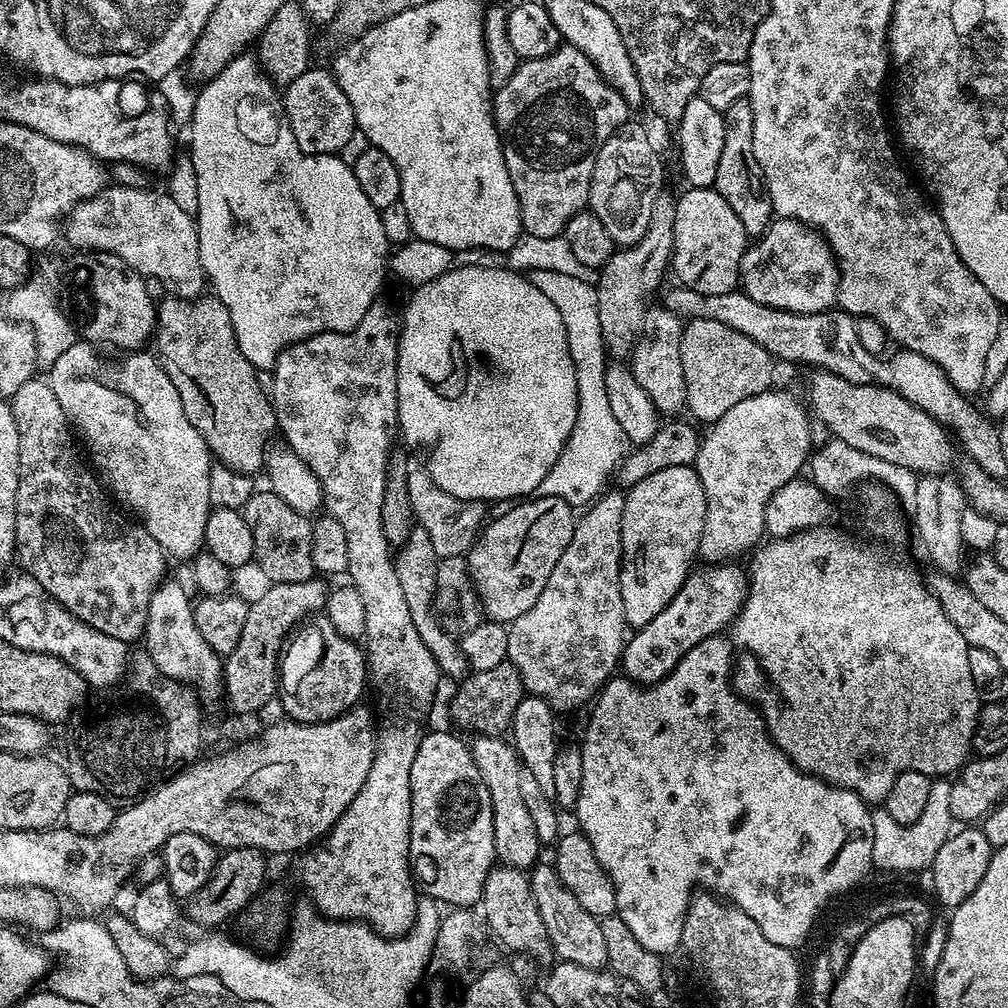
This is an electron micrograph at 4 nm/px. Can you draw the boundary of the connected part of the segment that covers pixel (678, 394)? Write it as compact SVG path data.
M663 306L649 307L644 313L643 328L630 351L630 371L661 414L676 412L686 404L686 378L682 370L683 333L684 324L680 317Z

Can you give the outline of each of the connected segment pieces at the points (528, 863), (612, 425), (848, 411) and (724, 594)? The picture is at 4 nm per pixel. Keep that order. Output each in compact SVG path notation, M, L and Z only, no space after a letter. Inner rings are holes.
M473 735L470 740L472 757L490 790L490 802L494 810L494 844L496 846L496 860L505 868L528 870L541 859L542 845L538 834L534 830L534 821L530 818L530 810L526 810L526 802L522 802L522 782L520 773L522 765L514 751L513 745L507 739L498 736Z
M534 270L527 273L527 278L538 286L538 290L542 290L542 294L546 294L546 298L550 298L550 302L554 302L554 306L558 306L558 314L562 314L562 326L566 326L566 342L570 346L570 358L574 362L578 382L578 414L574 430L558 462L554 462L546 478L538 482L535 495L562 498L573 509L580 510L601 495L605 487L604 479L615 470L616 463L619 460L621 463L626 456L626 441L618 426L618 418L614 418L614 410L610 410L610 398L607 397L608 364L604 360L606 344L598 322L596 284L582 282L582 278L570 278L570 274L558 274L558 270Z
M821 370L811 374L808 392L812 406L835 439L874 458L909 468L915 474L944 474L949 471L953 441L944 425L930 418L930 414L906 402L906 398L891 388L881 388L878 384L855 384Z
M712 562L707 566L700 566L704 568L697 567L689 572L686 582L666 606L666 610L662 610L662 614L658 614L658 618L654 618L654 622L631 633L622 653L622 672L624 668L623 675L627 679L641 686L651 686L664 680L676 669L680 659L690 650L694 650L694 646L698 646L698 642L721 633L731 625L737 613L740 612L740 607L744 603L750 587L750 580L745 569L743 572L736 564L739 563Z

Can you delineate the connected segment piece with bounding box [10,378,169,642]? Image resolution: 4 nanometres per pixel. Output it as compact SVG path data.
M33 378L22 386L18 386L18 390L11 393L10 403L18 428L20 477L18 478L18 498L16 499L16 547L18 549L19 563L24 563L23 571L27 575L34 577L44 587L45 593L51 599L57 600L64 609L78 617L82 622L89 624L94 630L98 630L110 638L118 638L125 642L133 642L132 640L138 639L139 636L141 639L148 627L148 603L154 589L165 579L164 571L168 568L167 562L169 563L169 561L166 559L164 547L139 523L131 524L130 521L123 520L118 513L111 512L108 509L108 500L104 497L103 490L100 489L101 481L99 479L96 481L92 477L93 469L91 467L88 469L80 461L80 452L76 449L75 442L72 441L73 429L70 427L68 415L62 410L62 402L58 402L58 397L54 394L51 383L47 379L39 380L39 378Z

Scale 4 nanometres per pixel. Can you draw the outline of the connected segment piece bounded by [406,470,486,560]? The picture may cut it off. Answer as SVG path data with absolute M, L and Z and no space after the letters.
M414 470L407 473L409 504L415 523L426 534L430 534L430 542L434 546L434 554L445 560L451 556L464 556L468 549L476 543L485 523L483 500L463 500L438 486L426 470Z

